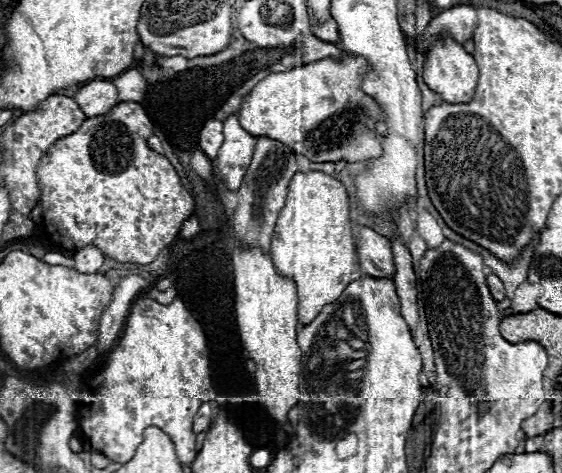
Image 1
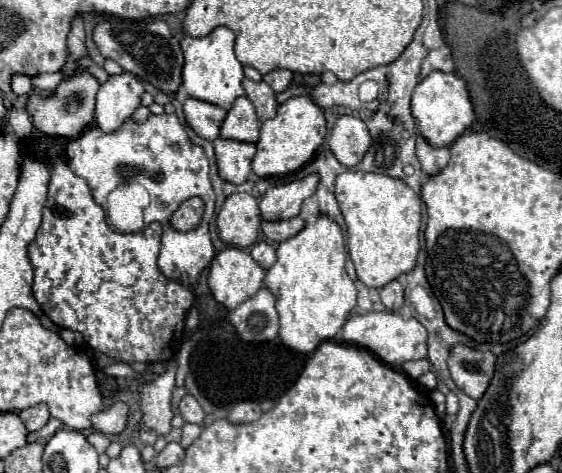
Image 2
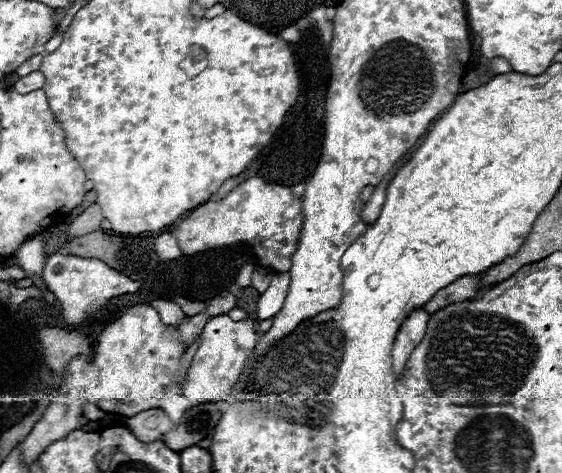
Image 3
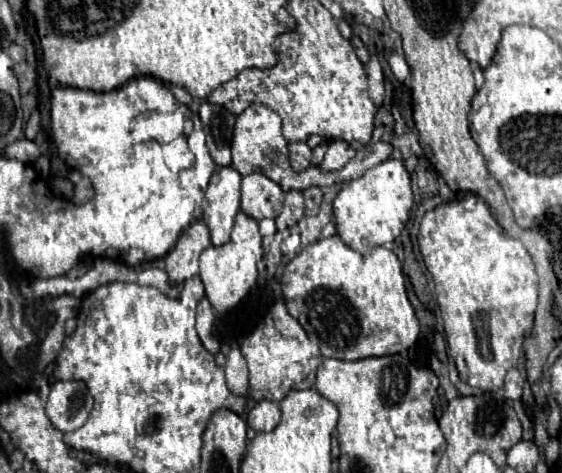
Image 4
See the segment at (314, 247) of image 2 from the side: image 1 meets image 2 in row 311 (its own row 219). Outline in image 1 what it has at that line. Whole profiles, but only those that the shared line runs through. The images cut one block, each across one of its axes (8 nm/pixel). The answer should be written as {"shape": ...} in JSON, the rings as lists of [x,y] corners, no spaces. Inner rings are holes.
{"shape":[[[296,172],[288,186],[286,206],[278,214],[270,256],[280,274],[298,284],[298,320],[310,324],[324,306],[336,302],[356,270],[350,200],[344,184],[324,172]]]}

